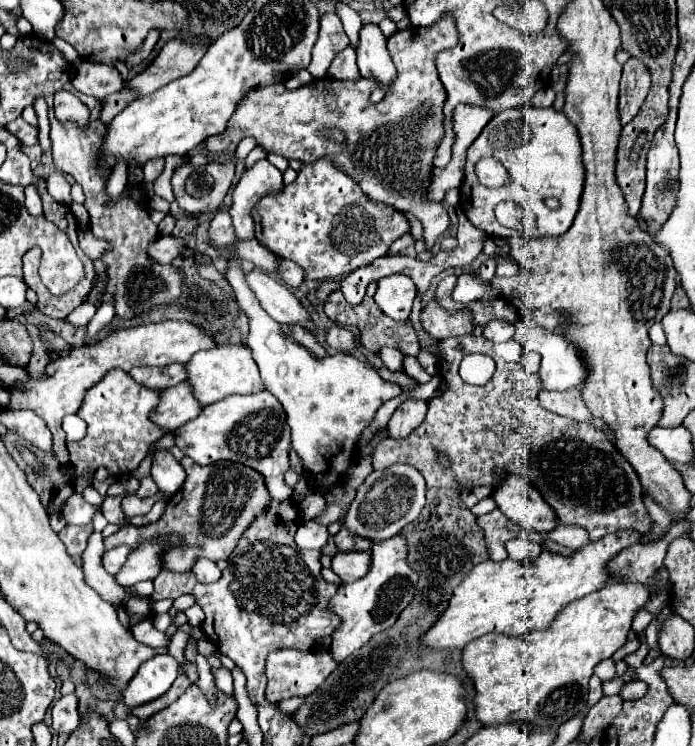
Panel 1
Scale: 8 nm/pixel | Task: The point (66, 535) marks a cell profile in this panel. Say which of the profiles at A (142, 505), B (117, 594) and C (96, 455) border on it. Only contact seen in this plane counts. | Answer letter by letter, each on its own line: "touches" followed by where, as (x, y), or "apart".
A: apart
B: touches (86, 543)
C: apart

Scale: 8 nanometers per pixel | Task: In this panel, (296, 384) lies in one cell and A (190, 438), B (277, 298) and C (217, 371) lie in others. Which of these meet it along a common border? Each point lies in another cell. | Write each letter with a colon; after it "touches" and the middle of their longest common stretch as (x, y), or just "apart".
A: touches (284, 413)
B: touches (260, 304)
C: touches (256, 365)

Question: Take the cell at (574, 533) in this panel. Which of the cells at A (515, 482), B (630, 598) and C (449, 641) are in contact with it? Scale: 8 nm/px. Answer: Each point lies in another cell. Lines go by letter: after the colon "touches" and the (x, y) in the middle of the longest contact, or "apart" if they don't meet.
A: touches (552, 528)
B: apart
C: touches (583, 546)

